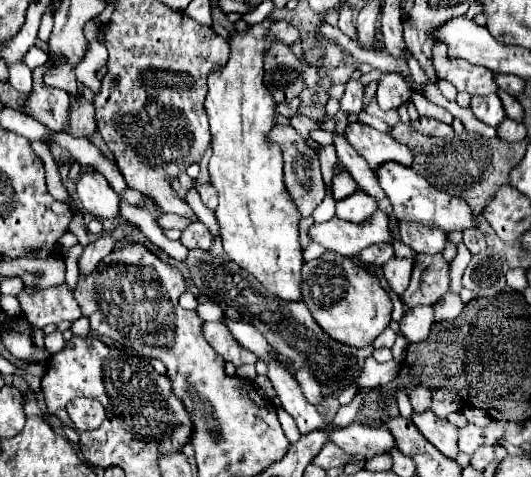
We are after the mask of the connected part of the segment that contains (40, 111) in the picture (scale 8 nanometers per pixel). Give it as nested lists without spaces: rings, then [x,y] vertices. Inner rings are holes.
[[[43,64],[33,70],[33,88],[23,104],[23,112],[51,130],[67,130],[71,96],[65,90],[51,88],[43,82],[43,76],[51,64]]]

